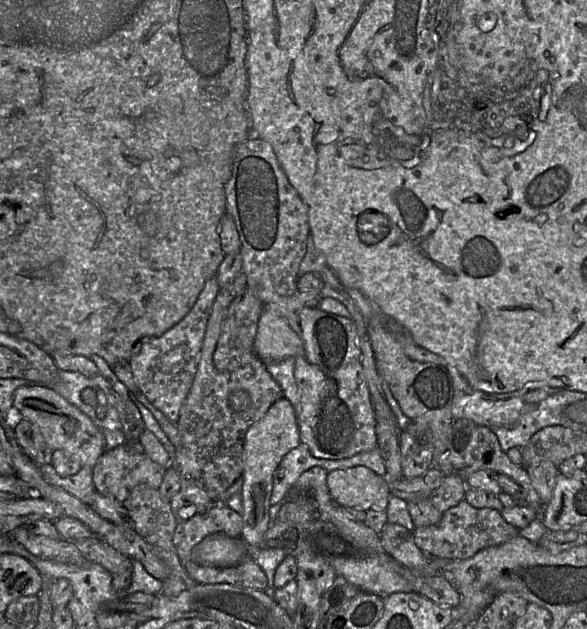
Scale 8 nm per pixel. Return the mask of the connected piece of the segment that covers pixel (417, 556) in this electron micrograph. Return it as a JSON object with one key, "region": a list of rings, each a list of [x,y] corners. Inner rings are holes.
{"region":[[[387,522],[380,538],[386,553],[408,570],[420,572],[427,566],[429,557],[416,545],[413,531]]]}

